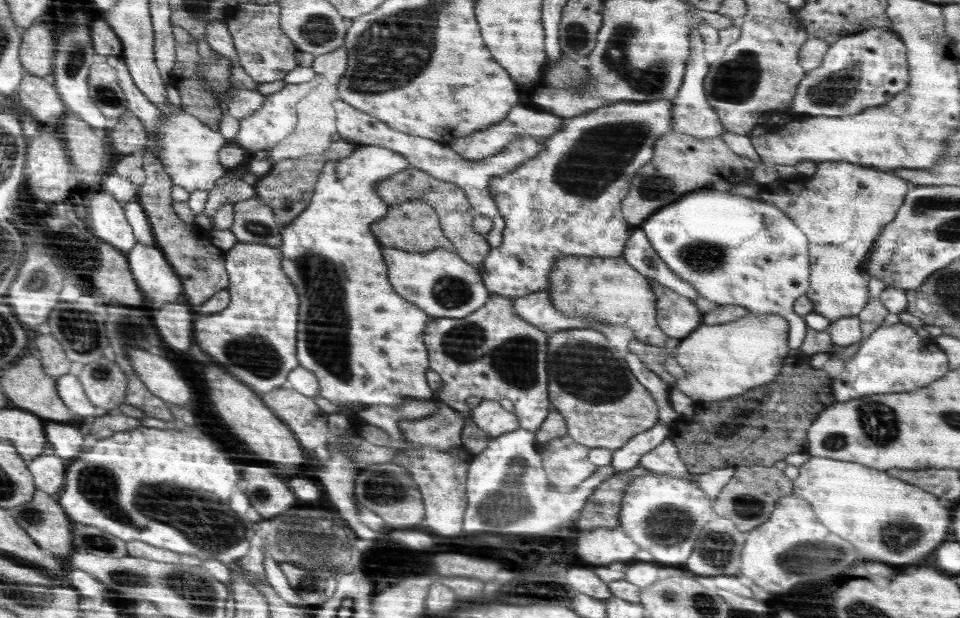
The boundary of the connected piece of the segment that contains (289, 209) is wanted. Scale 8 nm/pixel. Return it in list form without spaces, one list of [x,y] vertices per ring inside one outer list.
[[[344,139],[331,142],[330,146],[320,154],[314,156],[305,155],[298,159],[284,159],[274,163],[270,172],[262,176],[254,185],[255,196],[262,199],[266,206],[273,207],[277,222],[283,227],[296,220],[305,212],[312,202],[313,193],[316,191],[318,177],[324,172],[325,165],[329,161],[339,161],[350,156],[358,145]]]

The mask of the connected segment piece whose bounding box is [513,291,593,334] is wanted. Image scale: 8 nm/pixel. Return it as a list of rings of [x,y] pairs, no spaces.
[[[547,291],[515,297],[513,311],[520,318],[527,320],[532,326],[536,326],[550,334],[554,334],[559,330],[581,329],[593,324],[592,321],[584,317],[563,315],[563,312],[555,308],[551,301],[550,293]]]

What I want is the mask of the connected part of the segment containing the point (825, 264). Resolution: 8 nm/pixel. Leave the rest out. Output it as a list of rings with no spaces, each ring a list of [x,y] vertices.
[[[844,161],[817,163],[816,172],[806,184],[806,190],[812,190],[812,198],[818,198],[808,202],[812,206],[798,206],[792,200],[792,179],[788,180],[788,186],[784,186],[790,204],[780,204],[780,180],[767,185],[753,185],[760,186],[760,196],[754,195],[762,202],[776,204],[806,235],[810,273],[805,296],[812,301],[814,312],[822,314],[831,322],[827,332],[832,344],[850,346],[864,340],[858,313],[868,302],[868,278],[858,271],[858,266],[862,264],[883,227],[894,220],[905,194],[912,186],[890,171]]]

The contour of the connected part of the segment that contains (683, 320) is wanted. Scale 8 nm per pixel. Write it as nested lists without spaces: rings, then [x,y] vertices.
[[[650,277],[647,281],[657,296],[658,326],[670,338],[683,340],[702,324],[703,313],[697,309],[693,299],[683,297]]]

